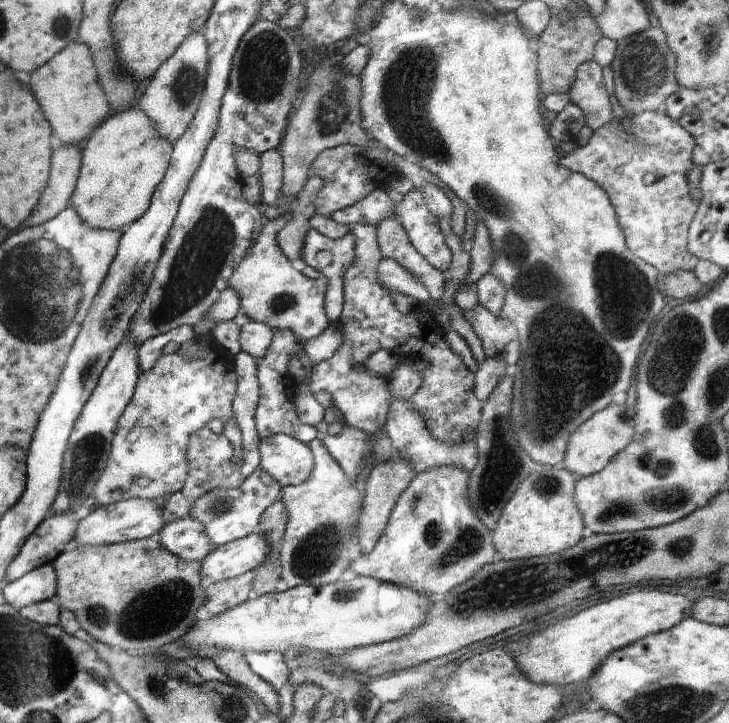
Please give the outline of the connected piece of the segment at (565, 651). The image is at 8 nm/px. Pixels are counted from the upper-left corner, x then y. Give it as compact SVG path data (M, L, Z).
M658 590L630 592L600 604L594 604L554 625L521 638L512 649L519 669L536 684L548 683L566 686L584 682L595 668L619 648L631 645L644 636L656 634L691 616L694 601L683 594Z

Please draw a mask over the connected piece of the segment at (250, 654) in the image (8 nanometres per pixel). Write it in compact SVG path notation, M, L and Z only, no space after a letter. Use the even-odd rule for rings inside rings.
M244 651L243 654L250 668L271 686L279 687L288 682L292 670L287 667L285 654L278 651Z

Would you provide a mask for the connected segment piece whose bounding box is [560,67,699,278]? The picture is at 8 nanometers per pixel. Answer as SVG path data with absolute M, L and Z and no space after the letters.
M604 67L602 72L613 110L613 121L597 128L585 146L579 146L575 151L562 155L560 164L572 172L583 174L602 187L615 208L628 248L641 261L651 264L659 272L660 278L680 269L693 272L699 260L690 254L687 238L690 223L697 211L697 204L688 186L688 175L695 165L692 158L695 140L679 122L668 115L658 114L657 111L642 111L640 115L628 117L615 97L613 70L611 67Z

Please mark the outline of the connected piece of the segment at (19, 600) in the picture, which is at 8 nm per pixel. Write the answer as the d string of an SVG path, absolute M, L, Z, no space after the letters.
M48 563L12 582L6 581L2 593L6 604L11 604L20 611L22 607L55 599L58 582L55 567Z

